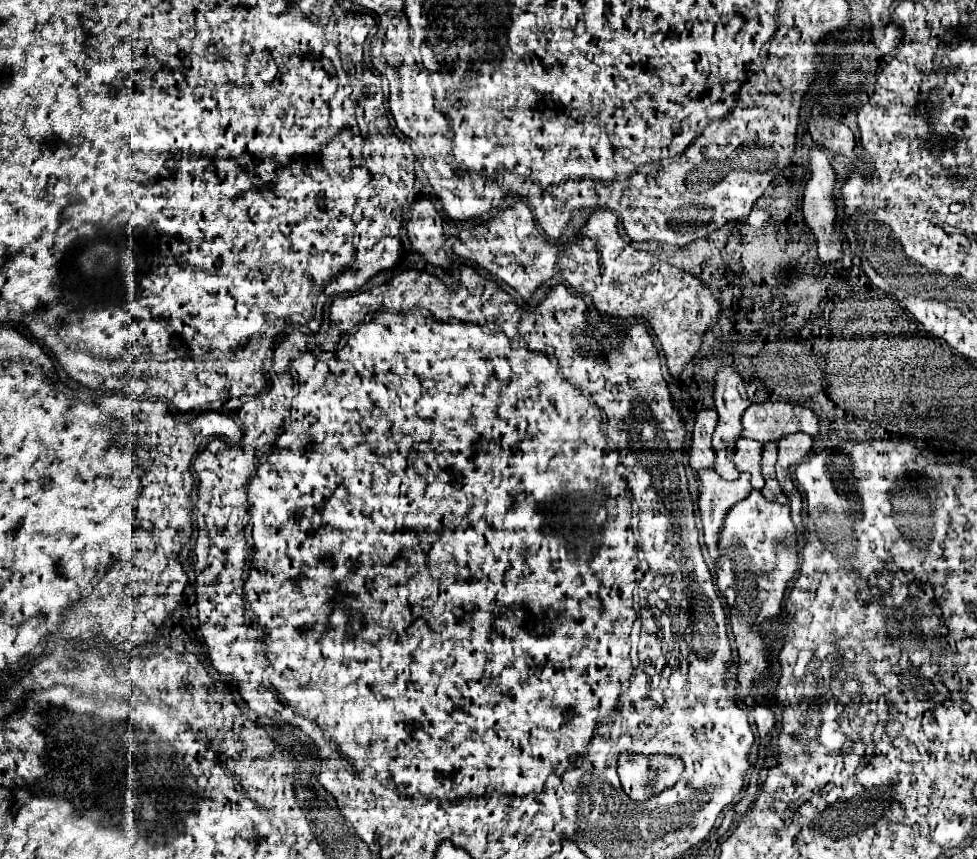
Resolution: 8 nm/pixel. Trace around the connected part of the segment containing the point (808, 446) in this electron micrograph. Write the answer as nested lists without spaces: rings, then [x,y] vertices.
[[[794,433],[778,443],[778,463],[776,463],[776,473],[778,477],[790,477],[792,469],[800,465],[806,455],[812,451],[812,437],[804,433]]]

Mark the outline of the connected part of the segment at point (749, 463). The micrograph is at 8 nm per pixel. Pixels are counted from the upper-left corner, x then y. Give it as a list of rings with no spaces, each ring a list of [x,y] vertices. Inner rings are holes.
[[[740,439],[736,445],[734,453],[734,463],[738,465],[740,471],[748,471],[752,475],[752,487],[762,489],[764,487],[764,477],[760,473],[760,457],[762,457],[764,445],[752,439]]]

